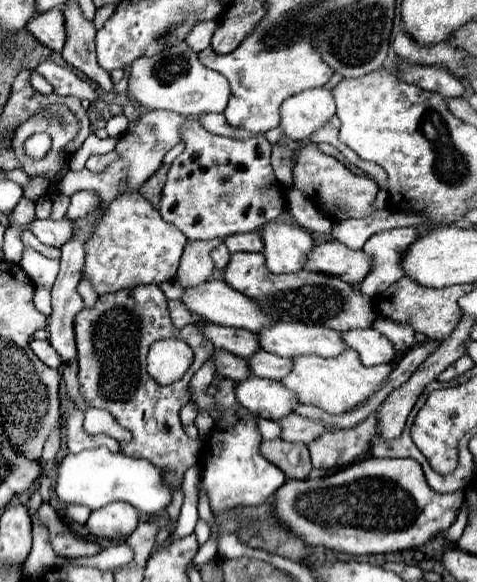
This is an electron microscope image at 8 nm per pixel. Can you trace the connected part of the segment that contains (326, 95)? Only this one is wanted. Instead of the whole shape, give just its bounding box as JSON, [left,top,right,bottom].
[281,89,335,141]

